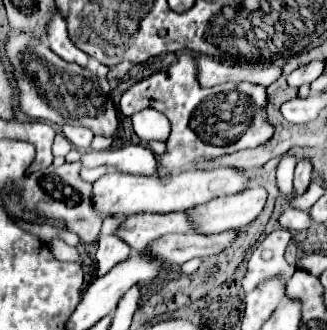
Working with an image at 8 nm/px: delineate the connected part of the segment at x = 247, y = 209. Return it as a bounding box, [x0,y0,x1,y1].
[185,187,267,233]

